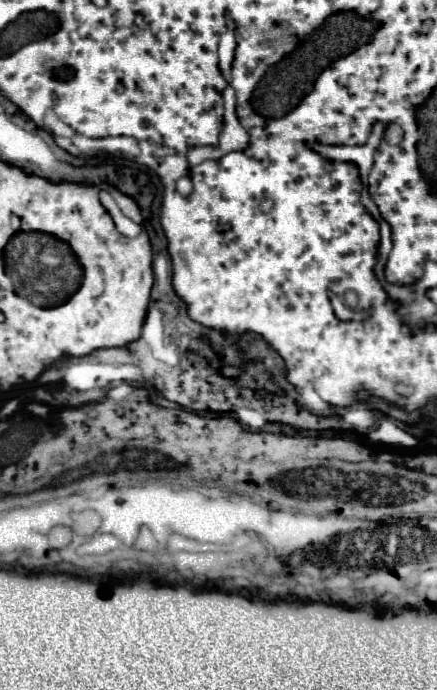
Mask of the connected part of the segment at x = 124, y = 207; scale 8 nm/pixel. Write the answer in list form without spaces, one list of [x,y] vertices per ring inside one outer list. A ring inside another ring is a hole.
[[[117,191],[117,201],[119,201],[119,207],[121,207],[121,211],[123,211],[125,217],[133,219],[135,223],[143,223],[141,213],[139,213],[139,207],[137,207],[137,203],[131,197],[127,197],[127,195],[123,195],[123,193]]]

